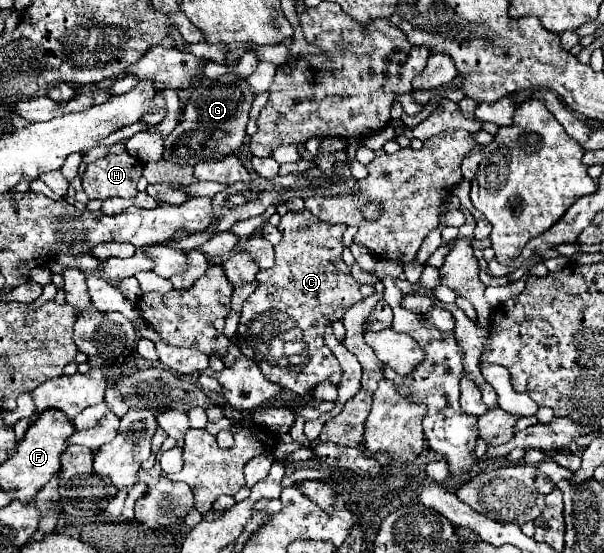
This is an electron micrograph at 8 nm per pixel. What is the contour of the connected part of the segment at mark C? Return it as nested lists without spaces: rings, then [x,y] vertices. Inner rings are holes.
[[[289,211],[285,217],[281,217],[279,231],[283,233],[283,239],[279,245],[275,245],[275,265],[269,269],[261,269],[257,273],[259,287],[249,295],[249,299],[243,303],[241,309],[241,321],[237,329],[237,345],[243,351],[243,355],[255,363],[259,363],[263,377],[271,383],[277,383],[283,389],[289,389],[303,397],[303,401],[311,407],[317,407],[321,401],[313,397],[313,389],[329,381],[333,385],[339,385],[343,371],[331,349],[325,345],[323,333],[331,319],[331,315],[339,309],[349,309],[353,303],[349,299],[363,299],[359,293],[359,285],[351,277],[351,269],[343,263],[341,253],[345,249],[341,237],[347,227],[343,225],[331,225],[321,219],[315,219],[309,211],[293,213]]]

